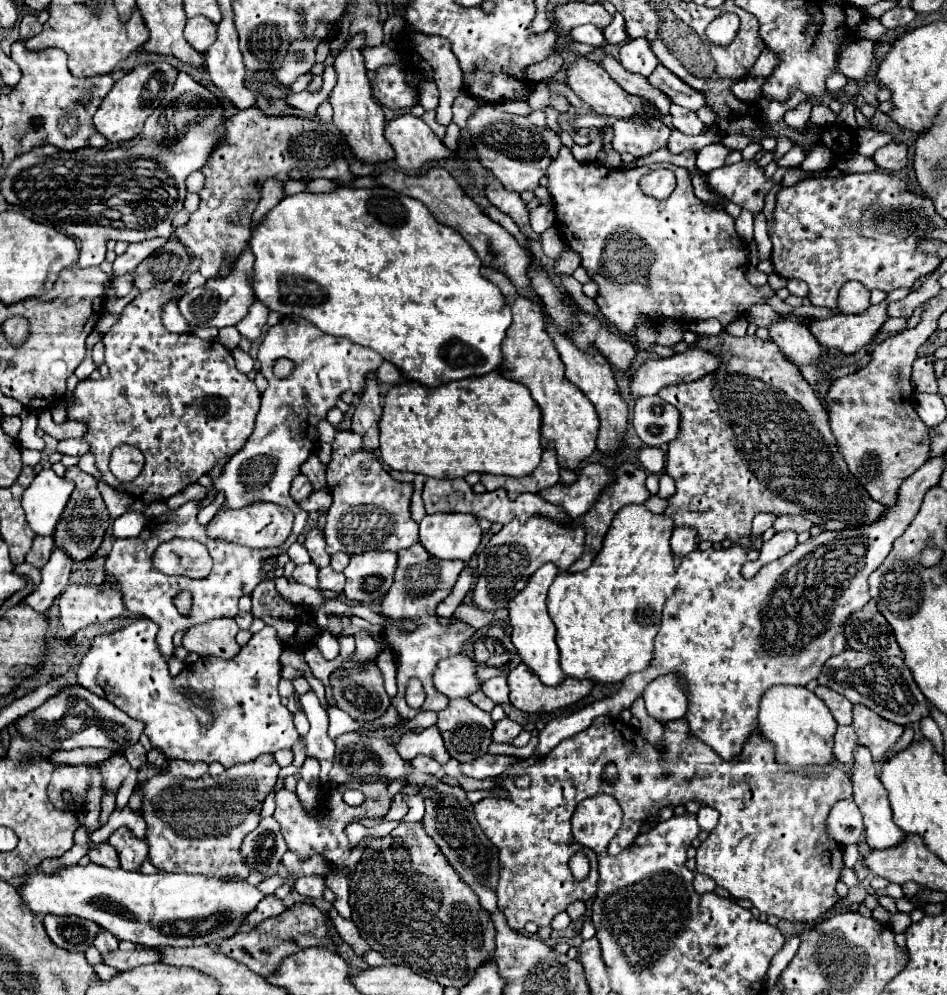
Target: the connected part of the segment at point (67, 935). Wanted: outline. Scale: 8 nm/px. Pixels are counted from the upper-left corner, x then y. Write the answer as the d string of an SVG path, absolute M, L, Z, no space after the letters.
M54 914L44 916L44 928L54 944L70 952L84 952L88 946L92 946L92 940L100 930L100 926L92 924L90 920Z

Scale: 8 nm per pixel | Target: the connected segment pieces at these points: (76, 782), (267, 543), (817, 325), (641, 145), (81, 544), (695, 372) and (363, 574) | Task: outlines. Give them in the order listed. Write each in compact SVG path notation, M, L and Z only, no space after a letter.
M60 764L54 770L52 780L48 784L48 792L54 790L54 798L50 798L50 802L58 810L64 810L66 804L62 800L62 794L64 792L70 792L76 808L80 812L84 812L84 798L86 798L86 792L88 792L88 784L86 784L88 774L90 774L90 768L86 764L82 764L82 766L66 766L66 764Z
M260 502L260 504L240 508L240 510L218 512L208 524L208 534L212 538L238 542L238 544L244 544L248 548L272 548L272 546L282 546L284 540L290 536L292 520L294 520L294 514L288 508Z
M880 302L856 316L834 314L830 318L812 318L808 330L820 344L824 344L824 348L838 350L840 354L848 356L870 344L878 328L888 318L886 308L888 302Z
M616 120L612 148L620 154L630 152L640 158L660 148L666 148L668 138L670 138L670 128L662 120L656 120L656 124L648 124L648 128L644 128L644 124Z
M70 466L66 470L66 478L74 482L72 496L64 508L64 514L60 516L56 530L54 530L54 544L56 548L62 548L68 556L72 556L74 562L88 560L96 554L96 550L102 544L102 538L106 530L110 528L110 514L106 510L106 504L102 500L102 494L96 486L96 478L82 472L78 466Z
M688 348L682 354L664 360L648 360L632 378L634 396L652 396L658 394L664 386L694 382L704 378L708 372L714 372L720 366L720 358L702 348Z
M362 552L350 558L344 570L344 596L356 602L374 602L382 598L394 578L398 556L394 552Z

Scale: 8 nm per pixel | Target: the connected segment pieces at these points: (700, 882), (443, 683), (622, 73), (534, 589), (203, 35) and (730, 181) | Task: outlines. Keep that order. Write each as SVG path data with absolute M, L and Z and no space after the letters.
M696 874L696 876L694 876L694 890L696 890L698 894L712 892L714 888L716 888L716 884L714 884L714 880L708 880L708 876L704 876L704 874Z
M462 654L444 658L436 664L434 688L448 698L468 698L480 686L474 668L476 662Z
M602 56L598 60L598 64L610 74L610 78L620 84L628 94L634 94L634 96L644 96L646 100L652 100L656 104L656 108L660 108L662 114L668 114L668 100L664 100L664 96L660 96L660 92L656 92L656 88L652 88L648 84L648 80L644 76L636 76L628 70L624 70L624 66L612 58L612 56Z
M544 564L536 572L536 576L532 576L532 580L528 582L528 588L524 588L524 592L520 592L520 596L516 596L516 600L512 600L512 604L508 606L510 622L512 622L512 636L510 636L512 644L518 650L522 662L526 666L530 666L530 670L540 678L540 682L544 686L556 686L566 678L558 664L558 648L554 642L554 624L546 610L548 588L558 574L560 574L558 568L554 568L552 564Z
M206 16L188 18L184 28L184 38L194 50L206 52L208 46L216 40L216 24L212 24Z
M754 160L716 168L706 174L706 184L738 206L746 206L752 214L762 210L764 196L774 186L772 180L766 180L764 170L758 168Z

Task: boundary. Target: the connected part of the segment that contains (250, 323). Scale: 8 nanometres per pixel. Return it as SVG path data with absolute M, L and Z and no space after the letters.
M254 302L246 314L244 320L240 320L240 324L236 324L236 330L240 332L242 338L248 338L250 342L254 342L256 338L260 338L262 334L262 328L266 324L266 318L268 318L268 308L264 308L264 304L260 302Z

